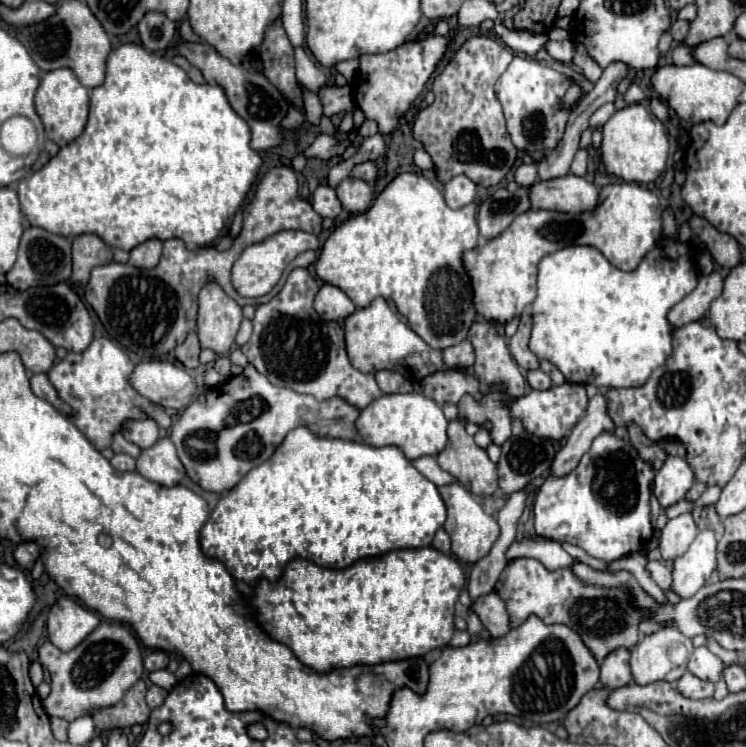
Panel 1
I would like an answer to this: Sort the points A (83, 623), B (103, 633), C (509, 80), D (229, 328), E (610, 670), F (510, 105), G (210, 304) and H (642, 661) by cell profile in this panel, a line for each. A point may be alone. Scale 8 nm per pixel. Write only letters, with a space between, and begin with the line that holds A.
A
B
C F
D G
E
H

